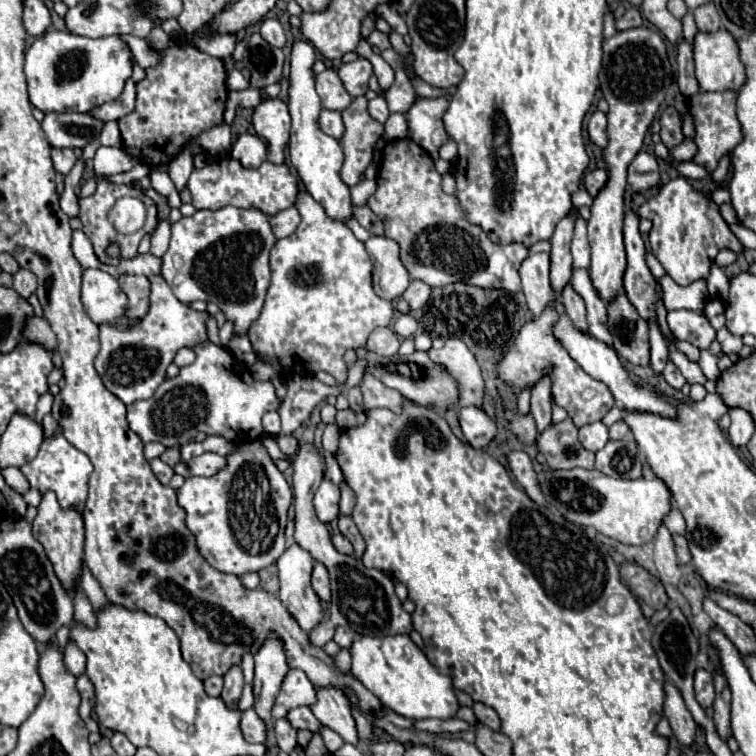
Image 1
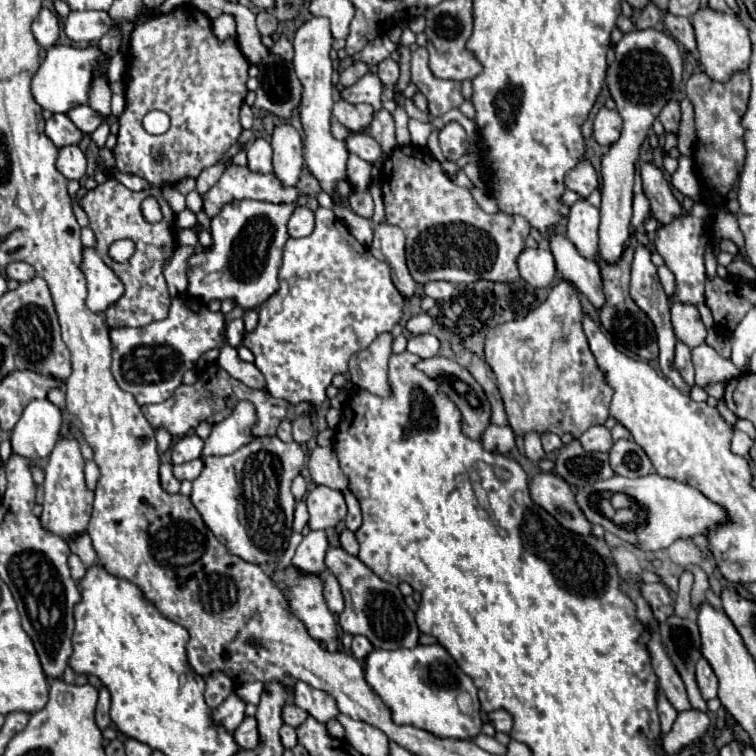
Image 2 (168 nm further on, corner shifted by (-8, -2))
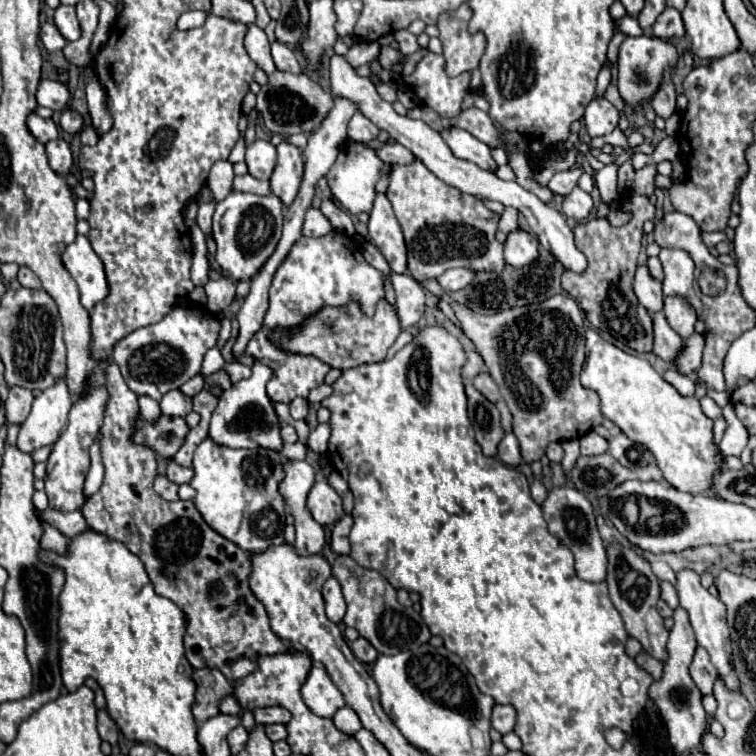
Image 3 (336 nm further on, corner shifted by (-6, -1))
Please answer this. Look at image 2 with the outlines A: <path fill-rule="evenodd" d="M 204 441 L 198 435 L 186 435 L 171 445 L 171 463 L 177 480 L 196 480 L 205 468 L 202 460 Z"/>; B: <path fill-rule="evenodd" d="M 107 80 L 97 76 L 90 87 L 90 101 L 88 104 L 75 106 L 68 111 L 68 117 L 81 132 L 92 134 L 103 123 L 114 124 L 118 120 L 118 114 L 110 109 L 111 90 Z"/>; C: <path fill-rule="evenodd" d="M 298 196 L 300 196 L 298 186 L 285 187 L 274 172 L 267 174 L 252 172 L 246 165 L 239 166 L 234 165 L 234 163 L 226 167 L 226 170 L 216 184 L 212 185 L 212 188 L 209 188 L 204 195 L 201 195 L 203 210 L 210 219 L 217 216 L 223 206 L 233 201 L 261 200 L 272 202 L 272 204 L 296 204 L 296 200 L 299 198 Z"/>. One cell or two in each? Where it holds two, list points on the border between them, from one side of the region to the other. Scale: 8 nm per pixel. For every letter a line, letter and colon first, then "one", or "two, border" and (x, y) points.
A: two, border (201, 459), (196, 458), (173, 465)
B: two, border (86, 104), (102, 116), (111, 112)
C: one

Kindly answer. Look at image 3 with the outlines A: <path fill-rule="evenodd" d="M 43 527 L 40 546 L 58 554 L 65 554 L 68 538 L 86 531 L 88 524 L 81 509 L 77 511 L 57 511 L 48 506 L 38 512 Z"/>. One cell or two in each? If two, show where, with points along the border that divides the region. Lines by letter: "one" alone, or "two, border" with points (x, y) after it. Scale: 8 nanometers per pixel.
A: two, border (41, 520), (45, 520), (55, 526), (67, 538)

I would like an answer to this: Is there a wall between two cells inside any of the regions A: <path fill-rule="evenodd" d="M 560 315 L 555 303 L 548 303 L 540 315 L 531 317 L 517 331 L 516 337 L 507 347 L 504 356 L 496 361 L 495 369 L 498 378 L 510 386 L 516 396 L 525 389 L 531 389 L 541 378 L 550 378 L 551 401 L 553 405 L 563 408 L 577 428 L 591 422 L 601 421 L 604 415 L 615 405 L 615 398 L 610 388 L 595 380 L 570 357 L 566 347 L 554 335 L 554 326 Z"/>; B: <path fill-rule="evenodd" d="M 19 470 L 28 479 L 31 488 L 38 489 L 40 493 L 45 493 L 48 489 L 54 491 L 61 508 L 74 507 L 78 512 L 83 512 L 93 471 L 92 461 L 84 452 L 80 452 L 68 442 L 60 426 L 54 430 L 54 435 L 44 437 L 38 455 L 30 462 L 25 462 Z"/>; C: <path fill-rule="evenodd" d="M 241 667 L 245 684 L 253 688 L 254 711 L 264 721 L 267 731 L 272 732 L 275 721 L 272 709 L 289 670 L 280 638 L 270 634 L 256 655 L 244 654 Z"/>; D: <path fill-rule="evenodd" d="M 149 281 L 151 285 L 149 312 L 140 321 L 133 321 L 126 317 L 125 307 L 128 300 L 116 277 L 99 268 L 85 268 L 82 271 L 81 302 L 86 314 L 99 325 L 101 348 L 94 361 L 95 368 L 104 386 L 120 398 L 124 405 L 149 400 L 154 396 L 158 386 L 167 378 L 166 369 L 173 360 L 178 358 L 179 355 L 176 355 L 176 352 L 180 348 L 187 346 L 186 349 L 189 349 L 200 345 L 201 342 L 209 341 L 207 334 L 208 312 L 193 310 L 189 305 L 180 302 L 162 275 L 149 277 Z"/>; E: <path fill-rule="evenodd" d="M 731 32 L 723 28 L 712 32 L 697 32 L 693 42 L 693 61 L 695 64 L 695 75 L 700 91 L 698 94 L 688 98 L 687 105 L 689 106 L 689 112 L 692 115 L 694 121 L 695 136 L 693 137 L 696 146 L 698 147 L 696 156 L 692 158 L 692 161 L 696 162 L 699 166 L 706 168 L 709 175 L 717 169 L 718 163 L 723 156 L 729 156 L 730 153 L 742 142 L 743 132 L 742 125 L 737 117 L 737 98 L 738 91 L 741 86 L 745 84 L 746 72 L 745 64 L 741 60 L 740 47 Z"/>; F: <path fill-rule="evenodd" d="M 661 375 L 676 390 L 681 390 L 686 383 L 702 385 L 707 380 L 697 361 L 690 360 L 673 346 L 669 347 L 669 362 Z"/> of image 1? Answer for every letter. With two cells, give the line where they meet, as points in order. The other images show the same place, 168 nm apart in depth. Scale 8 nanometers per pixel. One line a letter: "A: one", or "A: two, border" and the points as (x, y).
A: one
B: one
C: two, border (253, 655), (254, 675), (251, 685)
D: two, border (134, 321), (123, 328), (110, 322), (104, 322), (99, 325)
E: two, border (700, 91), (719, 91), (724, 89), (735, 89), (737, 91)
F: two, border (669, 360), (677, 367), (687, 382)

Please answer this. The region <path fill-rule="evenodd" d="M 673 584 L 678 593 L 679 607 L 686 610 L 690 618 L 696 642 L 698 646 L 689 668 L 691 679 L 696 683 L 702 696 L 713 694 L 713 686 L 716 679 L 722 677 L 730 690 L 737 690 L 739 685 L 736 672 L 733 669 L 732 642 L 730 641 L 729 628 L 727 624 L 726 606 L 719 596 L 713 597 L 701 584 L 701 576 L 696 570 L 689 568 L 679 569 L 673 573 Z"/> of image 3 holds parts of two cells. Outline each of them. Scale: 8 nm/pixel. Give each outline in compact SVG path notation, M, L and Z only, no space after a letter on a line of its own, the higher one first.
M689 568L679 569L678 572L673 573L673 576L676 577L676 579L673 578L673 584L676 587L676 593L678 593L678 599L680 600L679 607L683 607L690 618L698 646L706 649L712 665L716 667L719 677L722 677L728 688L737 690L739 681L733 669L732 642L730 641L727 624L726 606L724 606L719 596L713 597L708 592L709 588L702 586L701 576L698 575L696 570Z
M697 646L689 672L702 696L713 694L714 682L719 674L704 647Z

